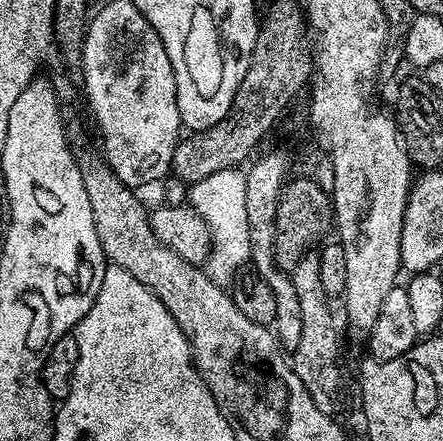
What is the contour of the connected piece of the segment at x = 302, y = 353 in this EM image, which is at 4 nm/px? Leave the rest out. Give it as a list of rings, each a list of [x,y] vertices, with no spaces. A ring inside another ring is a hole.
[[[317,254],[305,255],[292,273],[296,297],[300,297],[300,345],[292,352],[292,366],[296,377],[304,381],[308,397],[316,401],[316,409],[333,416],[338,394],[342,391],[342,371],[338,368],[338,331],[334,328],[334,315],[326,300],[328,291],[321,281],[321,258]]]

